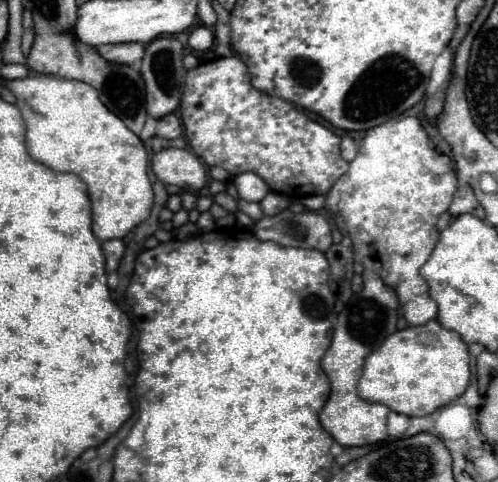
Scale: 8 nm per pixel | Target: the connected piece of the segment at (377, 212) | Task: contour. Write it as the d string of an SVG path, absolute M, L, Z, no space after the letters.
M398 116L395 118L392 118L384 123L384 125L378 125L378 127L373 127L372 129L368 129L368 131L347 131L347 132L366 132L366 133L344 133L342 137L346 137L346 135L352 137L356 144L358 145L358 153L357 156L353 161L348 161L349 163L349 169L348 172L345 173L332 187L332 189L328 192L330 195L332 195L332 191L336 191L336 189L340 189L342 191L342 199L340 199L340 213L332 213L333 215L338 214L338 222L336 224L337 228L340 230L343 236L348 236L352 240L353 244L353 251L354 251L354 259L356 262L359 262L363 265L363 262L374 262L373 271L379 275L379 277L382 277L382 281L384 283L388 283L388 285L392 285L394 289L396 289L396 295L398 295L398 299L400 299L400 305L402 305L402 311L404 311L404 319L408 321L408 325L424 325L424 323L428 323L428 321L434 321L436 319L436 315L438 315L438 305L428 297L428 285L426 285L426 281L420 277L420 273L418 273L418 269L428 261L428 257L430 257L430 253L432 253L432 249L436 247L436 243L438 243L438 231L436 231L436 227L434 227L434 223L436 223L436 219L448 209L448 205L450 205L450 201L452 201L452 195L454 195L454 191L456 191L456 175L452 173L452 161L450 161L450 157L446 157L446 155L442 155L442 153L438 153L434 147L430 147L430 139L428 139L428 135L426 135L426 131L424 131L424 127L422 127L422 123L416 119L416 117L413 116Z

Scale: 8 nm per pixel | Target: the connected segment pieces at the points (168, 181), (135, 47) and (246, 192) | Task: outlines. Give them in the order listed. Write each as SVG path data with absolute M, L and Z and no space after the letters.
M162 149L152 157L152 171L160 183L186 191L202 189L206 183L204 163L190 149Z
M120 43L120 45L100 45L96 51L110 63L120 63L120 65L130 65L136 59L142 57L144 45L142 43Z
M242 173L242 175L236 175L234 177L234 185L238 189L238 195L240 199L244 201L254 201L258 203L260 199L264 199L264 195L270 191L268 185L256 177L254 173Z

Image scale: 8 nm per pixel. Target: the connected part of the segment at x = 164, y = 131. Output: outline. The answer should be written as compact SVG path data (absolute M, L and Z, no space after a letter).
M174 113L160 117L158 119L158 127L156 127L156 135L158 137L166 137L166 139L180 137L182 135L182 123L180 123L180 119Z

